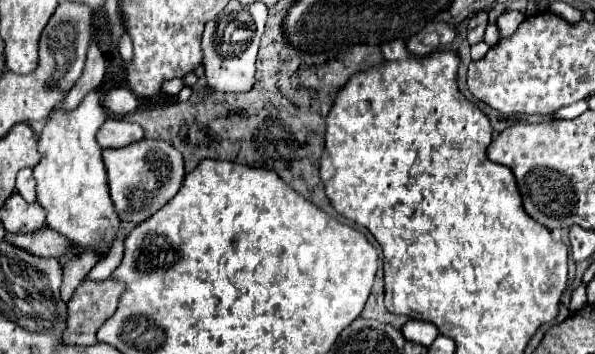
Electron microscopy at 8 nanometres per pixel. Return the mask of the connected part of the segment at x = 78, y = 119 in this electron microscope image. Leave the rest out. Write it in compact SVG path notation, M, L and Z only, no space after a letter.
M99 91L87 95L71 113L53 109L39 137L41 161L33 169L37 181L37 203L45 209L47 227L69 239L69 243L77 245L81 251L93 251L95 247L99 257L109 253L109 245L121 227L113 201L109 201L105 165L95 141L95 133L105 119L107 113L99 101Z

